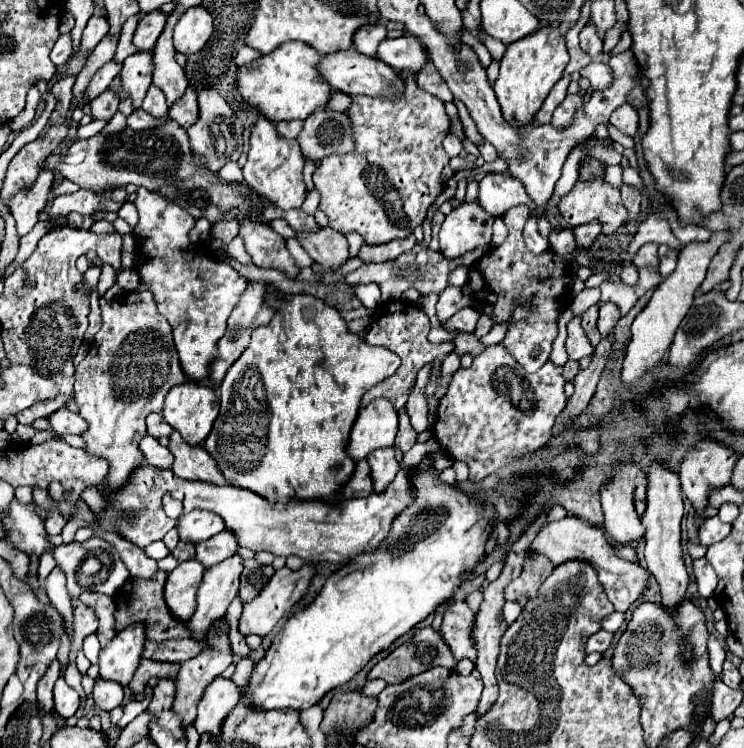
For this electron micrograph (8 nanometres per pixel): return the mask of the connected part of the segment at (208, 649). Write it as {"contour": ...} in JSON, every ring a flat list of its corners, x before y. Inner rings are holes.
{"contour":[[218,628,218,634,208,634,208,636,206,636,206,646,204,646,204,650,202,650,196,658,186,660,186,662,180,664,180,672,178,672,178,678,176,678,174,710,184,716,184,726,190,724,190,722,194,722,194,718,196,718,196,708,198,708,198,702,202,700,202,694,204,694,206,686,208,686,216,676,220,676,232,662,234,662,234,654,232,654,232,648,230,648,228,628]]}

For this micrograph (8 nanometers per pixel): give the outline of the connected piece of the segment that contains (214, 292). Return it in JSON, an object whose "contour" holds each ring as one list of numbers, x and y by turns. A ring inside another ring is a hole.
{"contour":[[144,188,138,190,134,204,140,214,136,226,136,234,142,240,138,260,140,280,150,286,160,314,170,320,180,366,186,378,200,382,210,376,210,362,218,356,216,344,226,332,226,320,238,304,248,280,234,272,230,264,208,258,202,244,192,244,188,240,188,232,196,220,192,220,192,216,188,216,178,204]]}

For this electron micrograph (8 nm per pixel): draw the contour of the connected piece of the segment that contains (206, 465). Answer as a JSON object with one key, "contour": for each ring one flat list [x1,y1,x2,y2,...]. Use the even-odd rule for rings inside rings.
{"contour":[[172,432,168,450,174,454,172,470,176,476,184,480,204,480,212,484,224,484,224,476,220,476,220,470,216,468,216,462,208,452,204,452,202,446,190,446,186,444,178,432]]}

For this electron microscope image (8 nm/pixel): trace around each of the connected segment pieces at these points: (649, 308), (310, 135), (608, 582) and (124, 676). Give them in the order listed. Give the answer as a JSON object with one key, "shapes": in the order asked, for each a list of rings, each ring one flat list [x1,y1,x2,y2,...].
{"shapes":[[[716,232,716,234,712,234,712,238,708,242,690,242,680,250,676,270,672,272,672,276,662,280,662,284,654,290,652,300,646,304,646,308,632,322,632,340,628,344,626,358,622,364,622,382,624,384,636,384,636,380,644,372,656,368,658,360,666,358,668,348,674,340,676,328,678,328,680,320,686,316,700,284,706,278,706,270,708,270,712,256,726,240,728,240,728,232]],[[316,110,312,116,308,116,304,120,304,128,296,136,296,142,302,156,308,156,312,162,318,162,330,154,350,152,354,148,348,116,328,110]],[[566,516,558,522,548,522,534,538,532,550,550,558,550,562,554,566,560,566,570,560,588,562,592,568,596,568,598,580,604,586,604,592,608,594,608,600,612,602,614,610,618,610,618,612,626,612,636,600,642,598,644,590,650,586,650,574,644,566,616,556,614,544,604,536,602,528,594,528,588,522,582,522,574,516]],[[132,624,132,628,126,628,118,632,108,646,100,650,100,678,102,680,114,680,122,686,126,686,132,680,132,674,136,670,136,664,140,662,140,652,144,648,146,636,140,624]]]}

